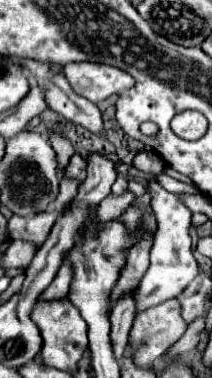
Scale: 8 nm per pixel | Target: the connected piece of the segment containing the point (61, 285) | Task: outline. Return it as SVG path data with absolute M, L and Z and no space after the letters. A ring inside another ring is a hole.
M63 261L59 275L53 279L53 283L41 293L43 299L53 299L53 297L67 297L69 293L69 279L73 273L73 265L69 265L69 261Z

